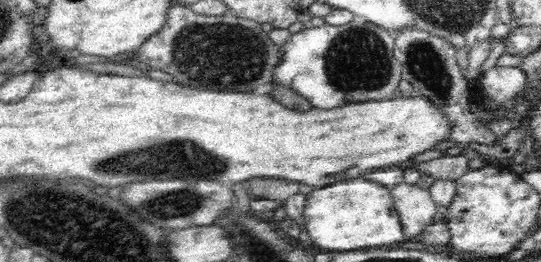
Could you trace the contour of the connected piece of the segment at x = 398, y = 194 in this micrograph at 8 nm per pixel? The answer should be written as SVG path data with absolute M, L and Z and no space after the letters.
M396 185L392 191L394 209L400 215L402 231L406 241L416 241L434 223L436 201L432 199L428 189L420 189L418 185Z

